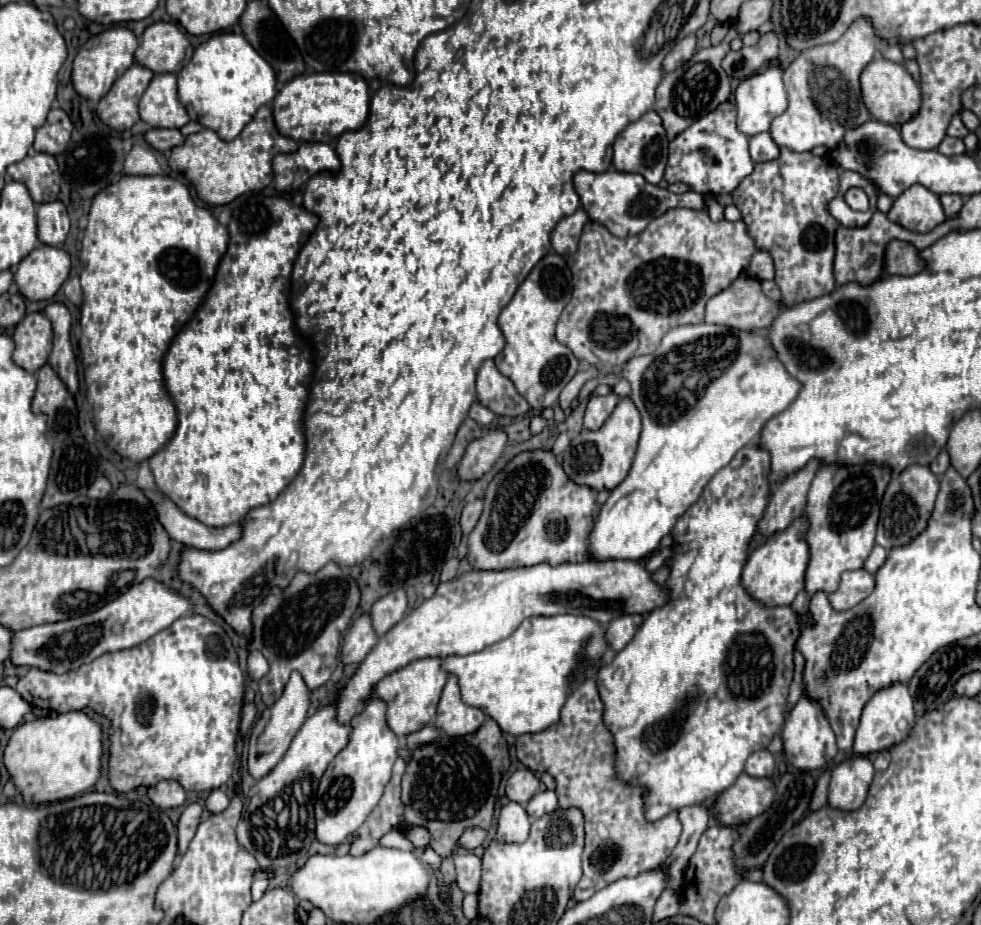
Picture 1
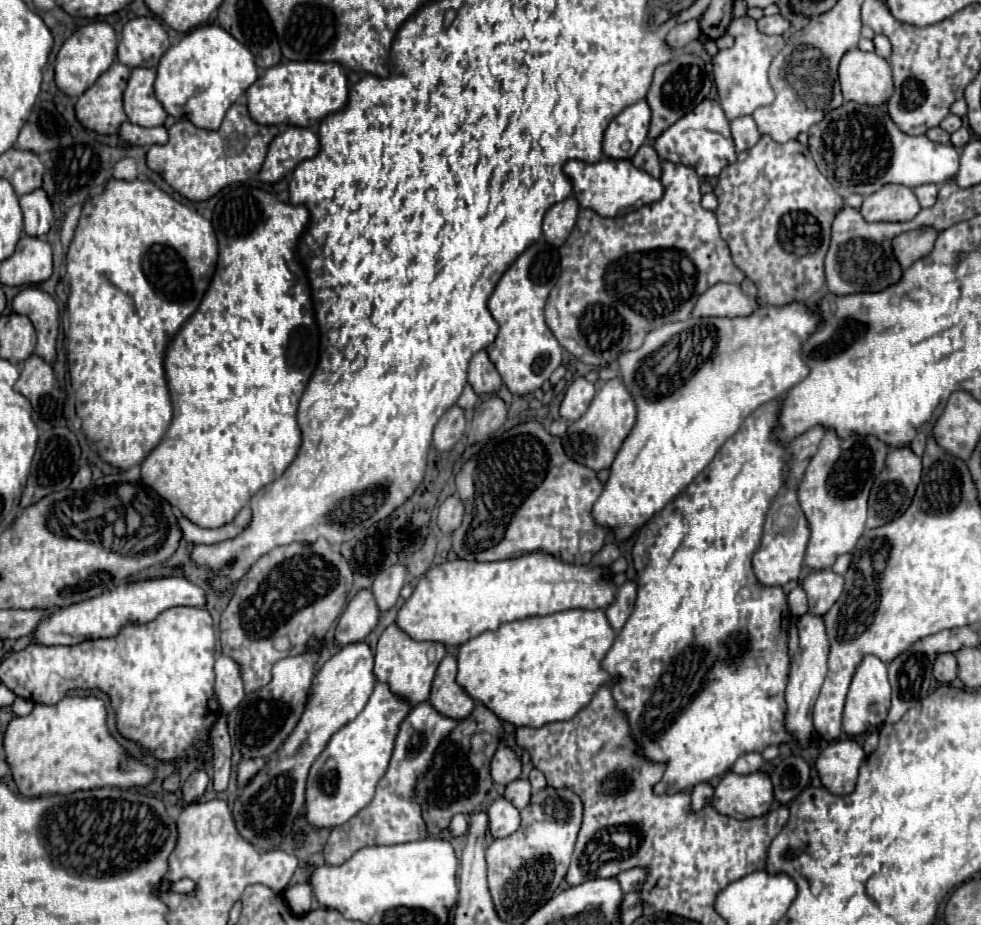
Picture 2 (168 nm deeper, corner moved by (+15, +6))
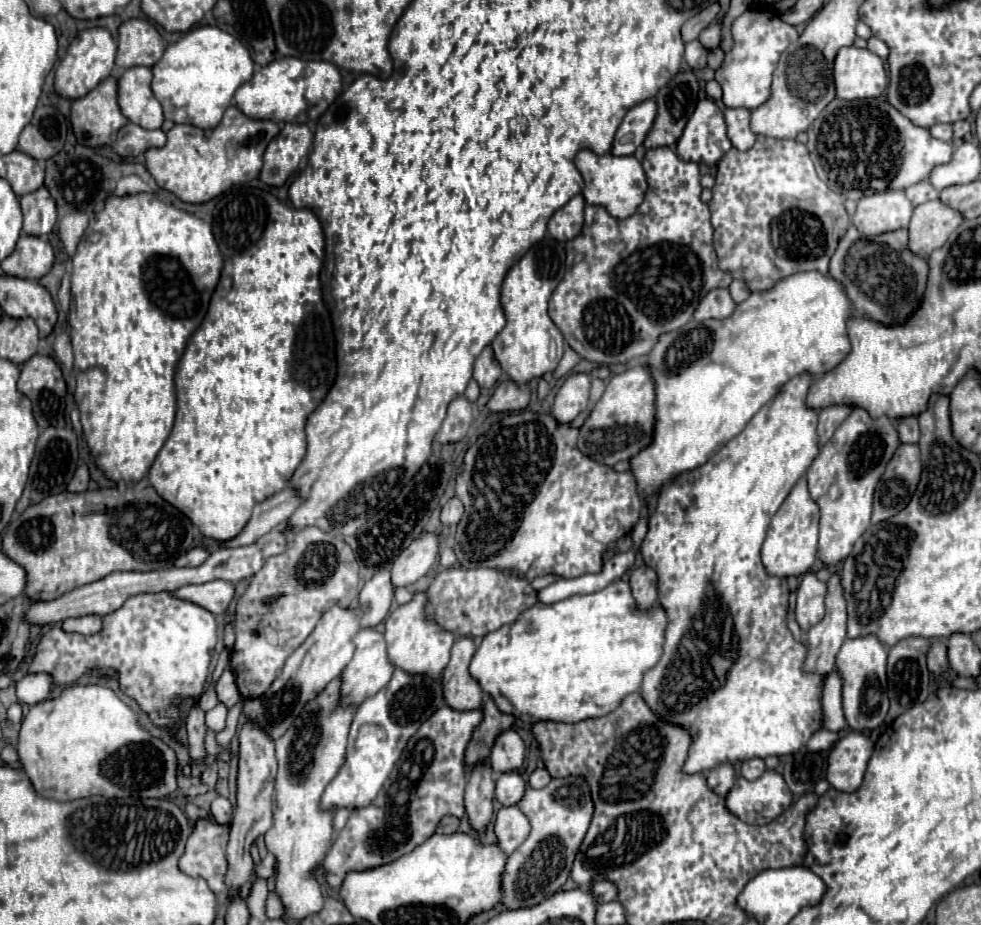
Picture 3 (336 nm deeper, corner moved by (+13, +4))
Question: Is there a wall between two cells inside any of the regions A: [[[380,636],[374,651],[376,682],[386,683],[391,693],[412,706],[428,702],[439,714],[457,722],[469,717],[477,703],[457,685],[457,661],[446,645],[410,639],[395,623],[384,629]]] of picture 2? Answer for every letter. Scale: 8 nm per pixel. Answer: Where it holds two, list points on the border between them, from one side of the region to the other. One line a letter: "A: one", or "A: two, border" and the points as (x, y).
A: two, border (449, 651), (436, 666), (427, 698), (428, 701)

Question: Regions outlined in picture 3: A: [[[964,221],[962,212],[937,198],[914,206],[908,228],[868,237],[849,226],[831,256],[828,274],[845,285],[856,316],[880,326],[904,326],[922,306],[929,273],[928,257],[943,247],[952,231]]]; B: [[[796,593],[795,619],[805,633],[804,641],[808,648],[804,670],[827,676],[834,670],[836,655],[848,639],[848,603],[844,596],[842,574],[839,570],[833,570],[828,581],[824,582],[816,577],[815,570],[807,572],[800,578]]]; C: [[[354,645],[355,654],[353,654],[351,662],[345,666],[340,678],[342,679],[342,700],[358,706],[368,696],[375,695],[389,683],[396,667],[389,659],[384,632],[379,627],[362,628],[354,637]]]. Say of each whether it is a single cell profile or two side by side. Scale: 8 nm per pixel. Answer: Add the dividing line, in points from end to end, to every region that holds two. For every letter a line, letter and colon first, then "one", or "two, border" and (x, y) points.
A: two, border (908, 228), (907, 245), (917, 255), (927, 260)
B: two, border (826, 582), (827, 588), (823, 599), (824, 614), (805, 633)
C: one

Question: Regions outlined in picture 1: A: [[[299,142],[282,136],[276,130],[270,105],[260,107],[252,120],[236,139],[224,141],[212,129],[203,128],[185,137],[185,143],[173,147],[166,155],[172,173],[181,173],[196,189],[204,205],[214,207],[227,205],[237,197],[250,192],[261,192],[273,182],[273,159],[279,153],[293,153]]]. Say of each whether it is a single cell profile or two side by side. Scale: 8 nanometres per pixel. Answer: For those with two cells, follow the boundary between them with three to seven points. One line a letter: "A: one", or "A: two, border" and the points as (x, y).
A: one

